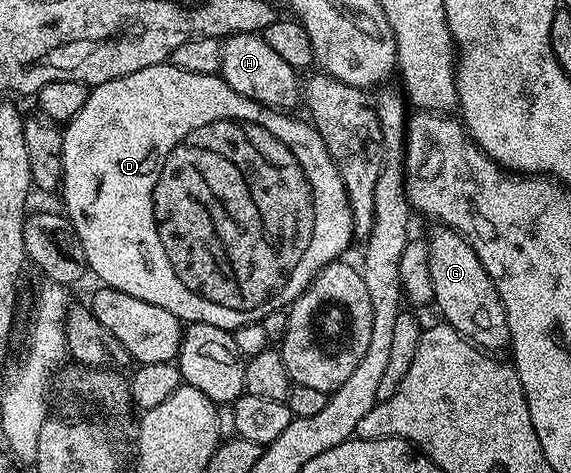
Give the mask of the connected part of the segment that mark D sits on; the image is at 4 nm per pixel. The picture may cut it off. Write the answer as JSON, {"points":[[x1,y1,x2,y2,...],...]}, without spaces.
{"points":[[164,64,162,66,150,66,149,68,141,68,141,72,133,72,124,78,117,80,109,80,105,84,94,87,88,93,85,104,81,108,81,112,77,112,77,116,66,123,63,130,63,180,61,183,61,191,63,190,63,206,65,217,71,223,72,228,77,232,77,236,81,240,81,248,87,257,87,265,90,273,96,274,102,285,112,286,121,292,129,292,129,296,137,296,141,300,145,300,149,304,157,304,157,308,165,308,165,312,173,312,173,316,177,316,184,323,204,322,205,324,213,324,222,330,230,330,234,332,238,326,244,326,250,322,262,322,265,316,269,316,269,312,274,310,282,310,290,307,291,303,311,285,315,279,330,262,338,262,344,257,343,254,347,250,347,245,353,242,355,229,351,223,351,209,349,208,349,200,345,192,345,186,341,180,341,176,337,172,337,168,333,164,333,160,329,156,329,152,325,148,325,144,321,140,321,136,315,131,310,121,299,118,291,118,290,113,273,110,270,106,262,106,260,102,249,100,245,96,241,96,237,92,233,92,233,88,229,88,229,84,223,81,219,74,194,74,193,72,185,72,181,68]]}

